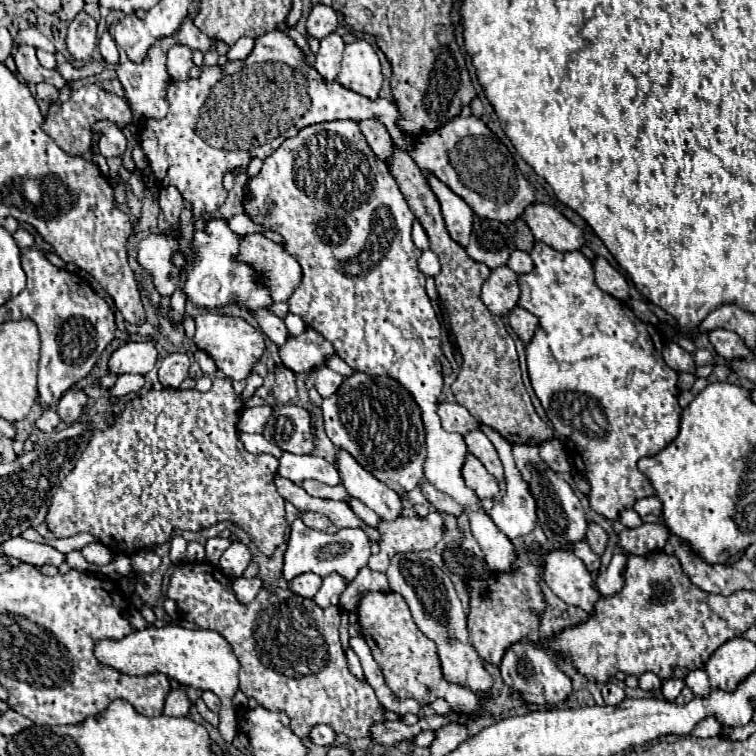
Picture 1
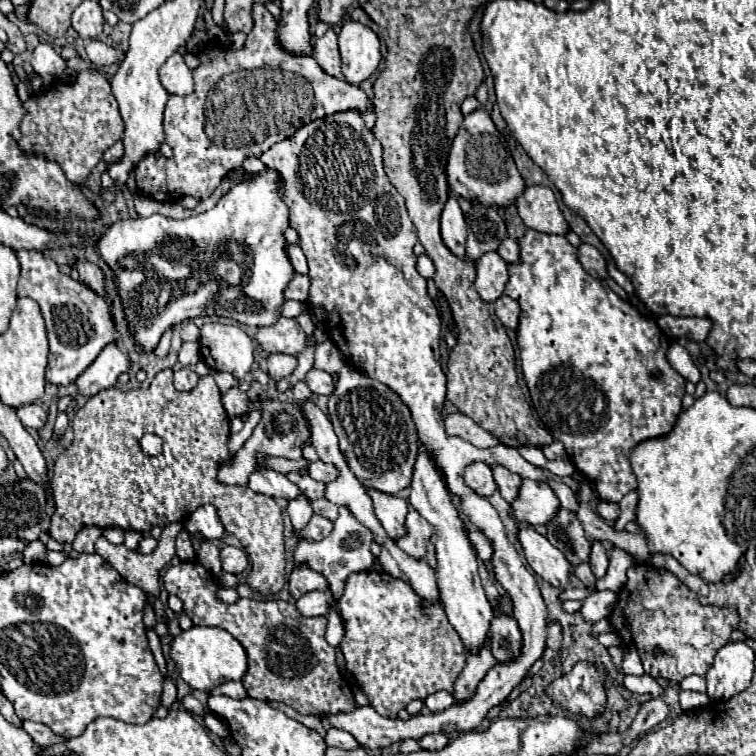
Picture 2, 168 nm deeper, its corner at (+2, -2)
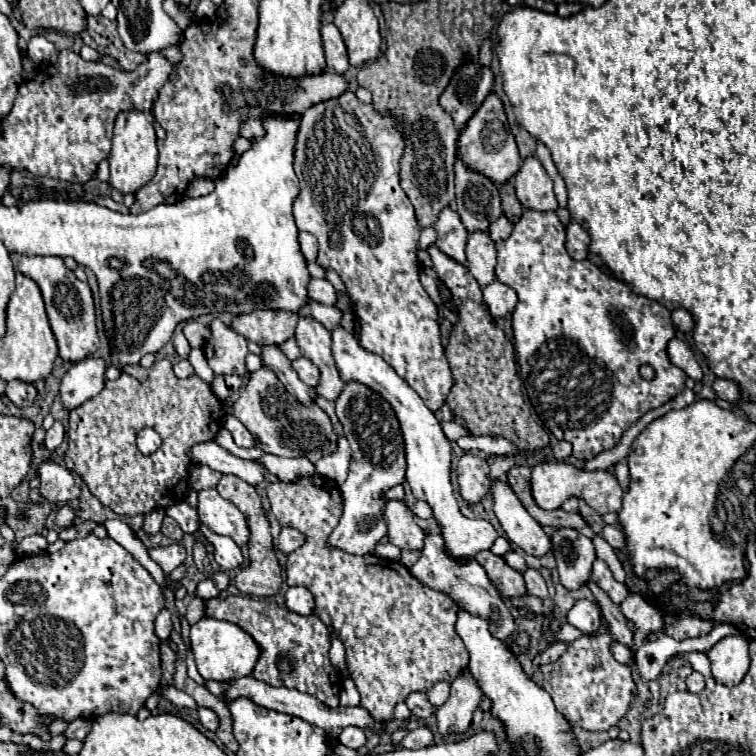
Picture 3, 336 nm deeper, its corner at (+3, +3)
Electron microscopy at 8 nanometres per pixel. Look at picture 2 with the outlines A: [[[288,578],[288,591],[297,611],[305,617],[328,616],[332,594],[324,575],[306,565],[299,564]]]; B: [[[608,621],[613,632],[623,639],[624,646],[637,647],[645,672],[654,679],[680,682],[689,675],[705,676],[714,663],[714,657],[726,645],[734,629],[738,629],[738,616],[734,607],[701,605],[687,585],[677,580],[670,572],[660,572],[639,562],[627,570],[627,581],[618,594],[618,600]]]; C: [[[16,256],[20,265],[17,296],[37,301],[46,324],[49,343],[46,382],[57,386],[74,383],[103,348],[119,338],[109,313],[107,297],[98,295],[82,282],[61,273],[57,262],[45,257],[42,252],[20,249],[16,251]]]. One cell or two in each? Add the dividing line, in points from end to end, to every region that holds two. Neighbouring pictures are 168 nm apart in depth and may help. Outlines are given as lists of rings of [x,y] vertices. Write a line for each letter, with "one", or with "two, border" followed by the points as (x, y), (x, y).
A: two, border (328, 591), (311, 590), (305, 592), (294, 601)
B: one
C: one

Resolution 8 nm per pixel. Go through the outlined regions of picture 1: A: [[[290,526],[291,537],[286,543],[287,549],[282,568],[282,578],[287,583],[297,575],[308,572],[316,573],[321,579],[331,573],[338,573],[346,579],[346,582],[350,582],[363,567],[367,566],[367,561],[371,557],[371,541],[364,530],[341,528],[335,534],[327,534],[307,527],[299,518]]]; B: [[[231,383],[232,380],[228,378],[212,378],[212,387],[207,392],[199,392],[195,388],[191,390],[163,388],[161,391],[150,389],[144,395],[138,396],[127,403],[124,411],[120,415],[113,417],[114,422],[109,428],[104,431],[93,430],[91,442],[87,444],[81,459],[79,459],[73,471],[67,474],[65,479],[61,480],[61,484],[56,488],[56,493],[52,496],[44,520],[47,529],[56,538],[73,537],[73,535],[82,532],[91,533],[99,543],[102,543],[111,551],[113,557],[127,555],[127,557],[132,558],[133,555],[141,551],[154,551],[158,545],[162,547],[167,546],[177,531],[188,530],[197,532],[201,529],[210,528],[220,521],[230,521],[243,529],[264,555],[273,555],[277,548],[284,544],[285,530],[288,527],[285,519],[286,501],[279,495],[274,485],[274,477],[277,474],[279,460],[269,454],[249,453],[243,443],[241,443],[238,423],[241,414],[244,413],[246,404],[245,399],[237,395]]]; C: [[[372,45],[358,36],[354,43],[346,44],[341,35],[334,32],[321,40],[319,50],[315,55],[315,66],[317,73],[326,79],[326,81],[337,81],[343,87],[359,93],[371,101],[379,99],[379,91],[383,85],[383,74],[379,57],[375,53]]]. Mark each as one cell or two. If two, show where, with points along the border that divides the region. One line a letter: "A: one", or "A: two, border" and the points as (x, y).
A: one
B: one
C: two, border (346, 44), (342, 52), (340, 70), (336, 79)

